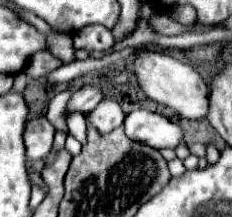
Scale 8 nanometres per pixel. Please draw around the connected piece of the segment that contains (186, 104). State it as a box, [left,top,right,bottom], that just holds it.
[133,50,209,120]

